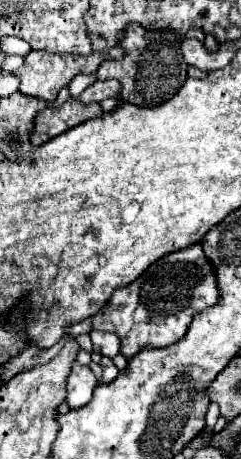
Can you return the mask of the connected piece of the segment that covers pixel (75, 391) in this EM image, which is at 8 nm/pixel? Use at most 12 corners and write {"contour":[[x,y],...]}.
{"contour":[[80,362],[66,378],[66,404],[76,410],[92,398],[96,376]]}

